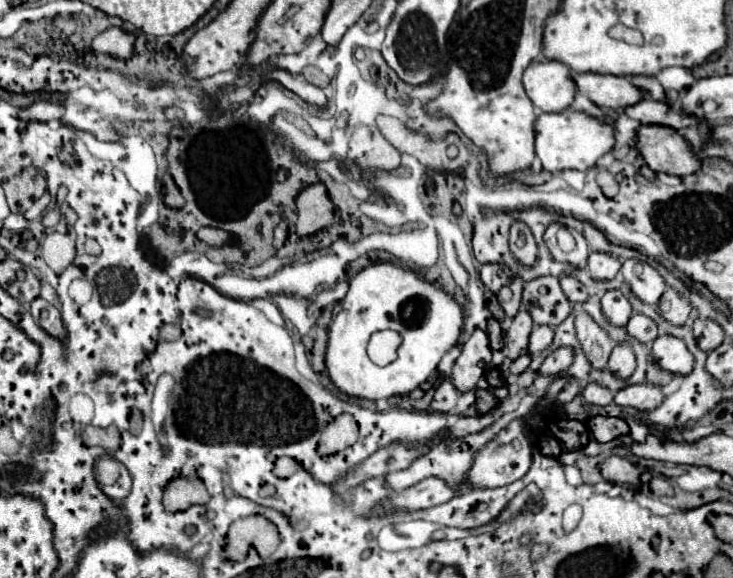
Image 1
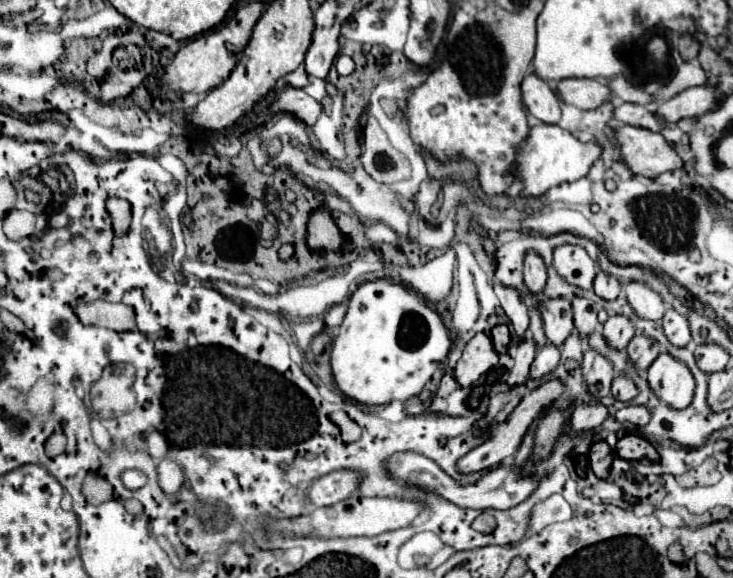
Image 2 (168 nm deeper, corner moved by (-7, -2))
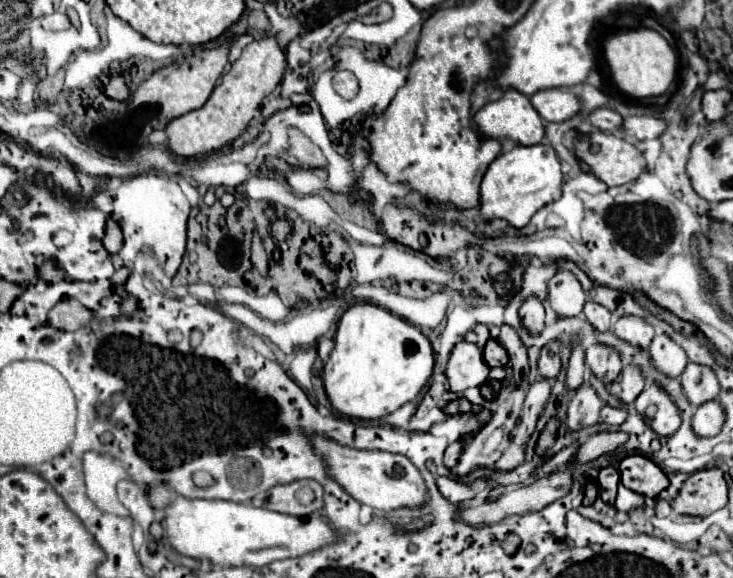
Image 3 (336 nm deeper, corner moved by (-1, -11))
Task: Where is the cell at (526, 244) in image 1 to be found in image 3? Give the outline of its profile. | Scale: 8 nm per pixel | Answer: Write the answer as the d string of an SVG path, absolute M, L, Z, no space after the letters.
M526 298L520 308L520 320L530 334L540 334L544 328L544 304L538 298Z

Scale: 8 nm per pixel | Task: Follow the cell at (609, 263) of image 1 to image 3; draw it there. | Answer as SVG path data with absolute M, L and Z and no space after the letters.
M588 300L584 304L584 316L592 324L592 328L596 328L598 332L608 332L612 328L612 314L596 302Z

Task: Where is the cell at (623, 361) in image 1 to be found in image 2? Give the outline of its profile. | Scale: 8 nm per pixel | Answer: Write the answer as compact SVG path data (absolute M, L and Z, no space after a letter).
M620 373L612 381L612 395L616 399L620 399L620 401L632 401L638 395L638 387L636 387L636 383L626 373Z

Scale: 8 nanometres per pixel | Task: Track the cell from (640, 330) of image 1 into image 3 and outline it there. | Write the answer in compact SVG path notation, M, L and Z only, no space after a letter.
M624 366L620 378L608 388L612 396L616 396L620 402L624 404L630 404L634 402L640 392L644 388L644 378L642 378L642 372L636 368L636 366Z

